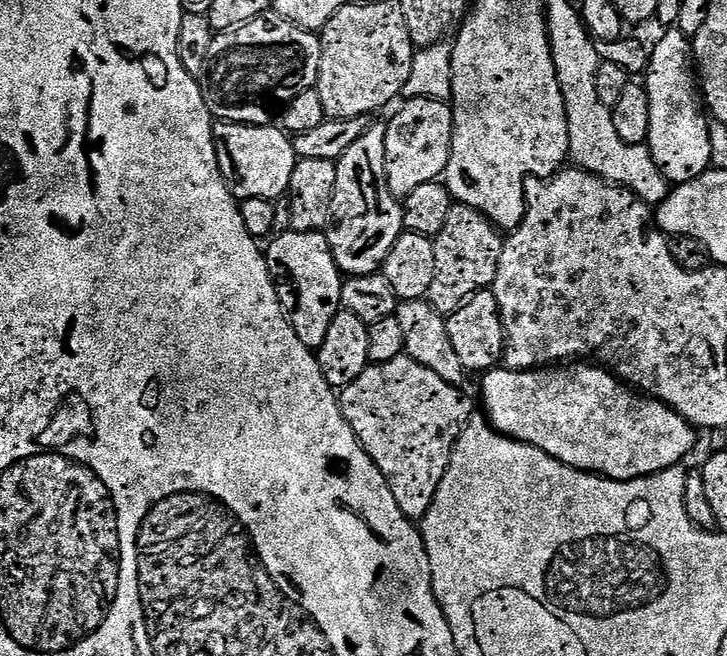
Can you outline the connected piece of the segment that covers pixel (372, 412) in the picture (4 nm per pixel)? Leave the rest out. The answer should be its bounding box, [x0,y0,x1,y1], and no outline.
[339,354,474,522]

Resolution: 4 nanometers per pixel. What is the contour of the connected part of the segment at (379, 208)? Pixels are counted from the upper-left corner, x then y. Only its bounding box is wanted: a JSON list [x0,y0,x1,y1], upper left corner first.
[326,123,405,278]

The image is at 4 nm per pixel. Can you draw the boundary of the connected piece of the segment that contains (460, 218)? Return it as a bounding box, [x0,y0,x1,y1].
[425,202,503,316]

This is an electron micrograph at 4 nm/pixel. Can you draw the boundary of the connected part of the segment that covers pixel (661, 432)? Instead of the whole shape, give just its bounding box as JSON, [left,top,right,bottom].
[482,362,697,480]

